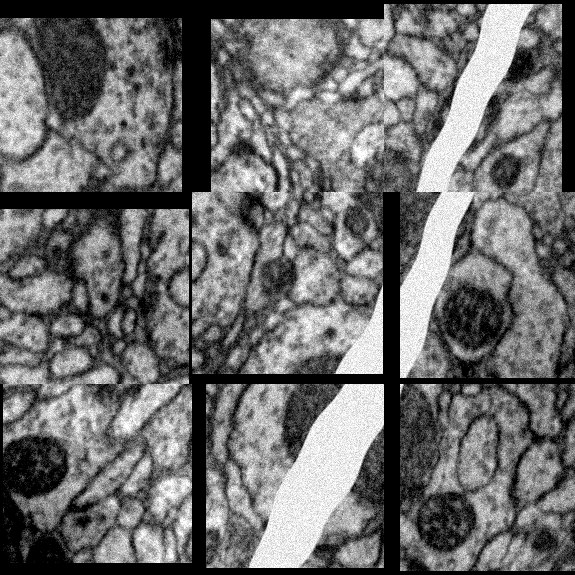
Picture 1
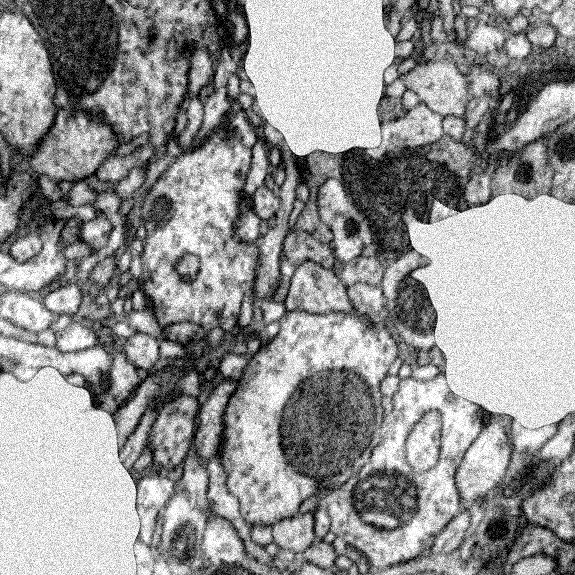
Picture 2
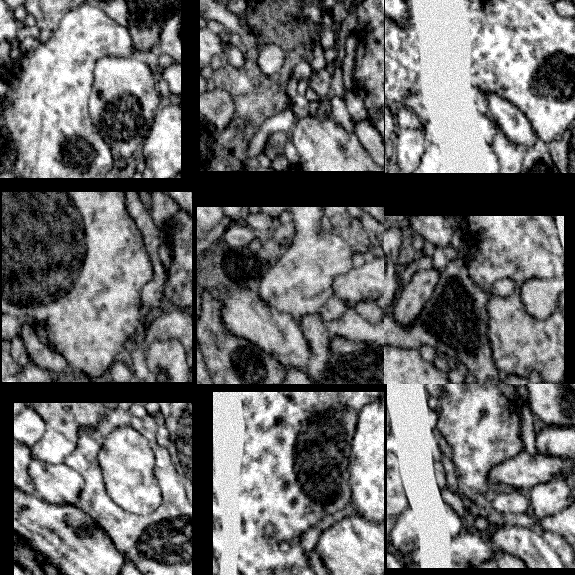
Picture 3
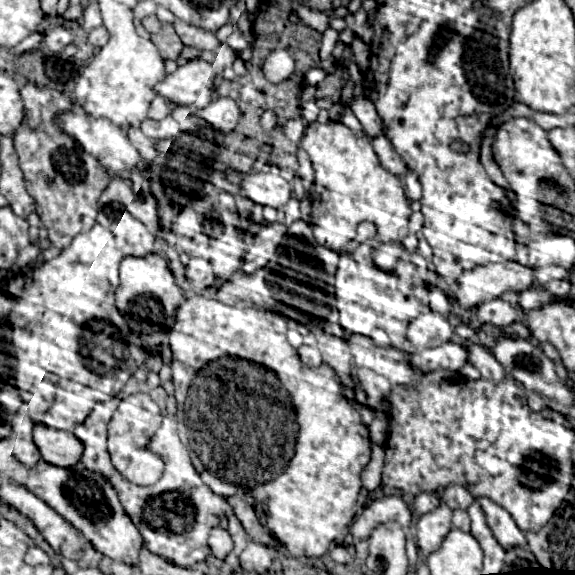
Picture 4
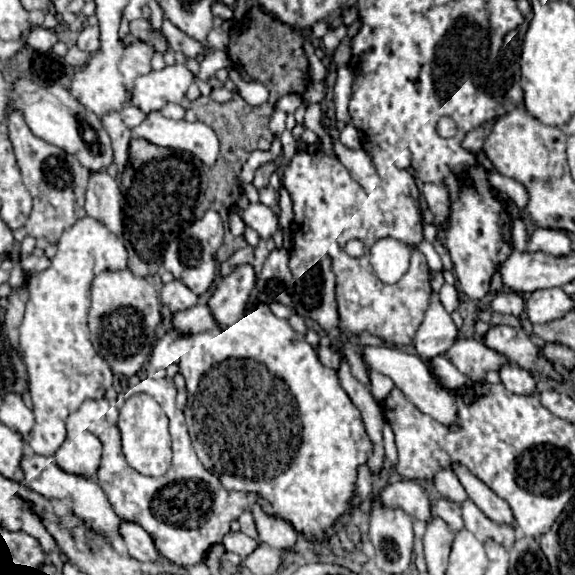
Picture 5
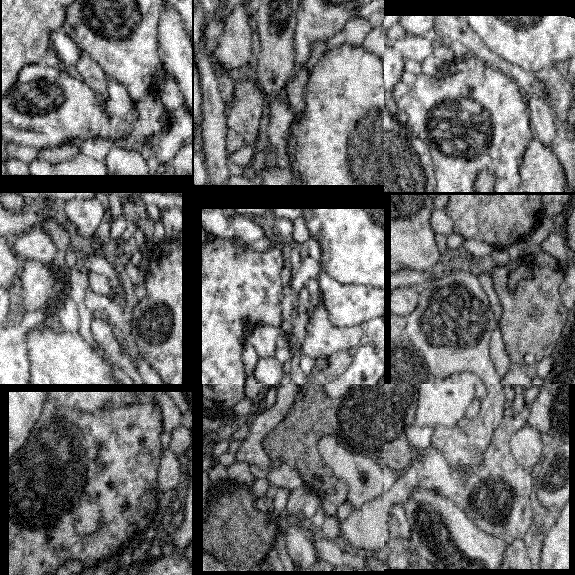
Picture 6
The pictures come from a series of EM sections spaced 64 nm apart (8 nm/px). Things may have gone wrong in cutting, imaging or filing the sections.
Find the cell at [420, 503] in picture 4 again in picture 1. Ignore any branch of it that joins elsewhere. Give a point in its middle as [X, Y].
[129, 515]

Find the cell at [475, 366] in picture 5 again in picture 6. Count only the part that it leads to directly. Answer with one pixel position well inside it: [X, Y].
[46, 106]

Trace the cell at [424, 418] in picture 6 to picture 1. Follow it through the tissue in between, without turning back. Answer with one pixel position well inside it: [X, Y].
[526, 361]

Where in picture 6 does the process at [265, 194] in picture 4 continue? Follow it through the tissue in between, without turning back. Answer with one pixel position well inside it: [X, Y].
[268, 372]

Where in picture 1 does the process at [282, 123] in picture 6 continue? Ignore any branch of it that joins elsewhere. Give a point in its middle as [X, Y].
[224, 406]

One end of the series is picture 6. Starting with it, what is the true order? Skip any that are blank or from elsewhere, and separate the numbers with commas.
6, 2, 1, 5, 3, 4

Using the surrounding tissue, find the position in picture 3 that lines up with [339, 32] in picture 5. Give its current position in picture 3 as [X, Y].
[346, 0]

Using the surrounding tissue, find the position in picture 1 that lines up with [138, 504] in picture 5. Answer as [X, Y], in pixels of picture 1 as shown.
[485, 522]

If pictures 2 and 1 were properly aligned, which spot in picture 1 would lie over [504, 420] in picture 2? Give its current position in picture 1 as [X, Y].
[552, 433]

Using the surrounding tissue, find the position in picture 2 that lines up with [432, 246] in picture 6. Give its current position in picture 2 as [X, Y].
[388, 359]

